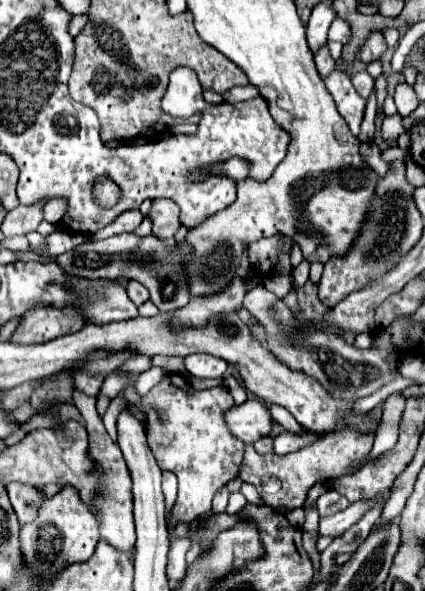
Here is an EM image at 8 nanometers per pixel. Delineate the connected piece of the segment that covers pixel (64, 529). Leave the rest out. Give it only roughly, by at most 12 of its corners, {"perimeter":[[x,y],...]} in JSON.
{"perimeter":[[65,485],[23,525],[27,563],[53,575],[87,561],[99,523]]}

